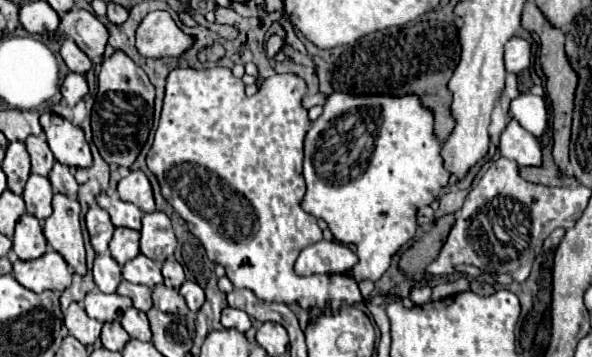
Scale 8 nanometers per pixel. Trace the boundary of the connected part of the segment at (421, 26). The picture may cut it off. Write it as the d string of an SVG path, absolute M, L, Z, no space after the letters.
M418 21L408 27L390 27L364 35L354 45L342 47L330 71L330 85L334 91L348 95L416 95L422 107L432 111L434 135L442 141L454 129L454 119L450 117L452 95L446 83L456 67L454 59L460 59L456 31L454 23Z

